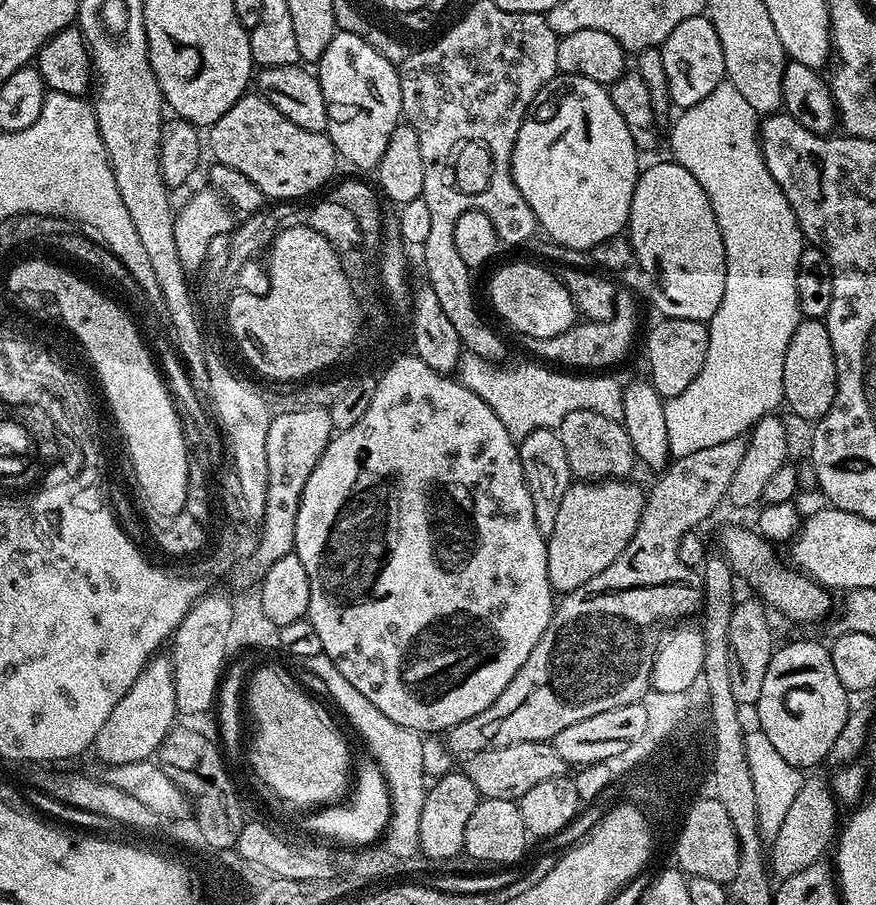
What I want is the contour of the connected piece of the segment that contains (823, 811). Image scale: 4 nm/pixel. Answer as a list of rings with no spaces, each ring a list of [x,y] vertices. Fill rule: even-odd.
[[[805,779],[778,834],[770,841],[770,872],[773,877],[777,876],[781,881],[790,878],[790,874],[798,874],[798,870],[806,870],[806,866],[817,863],[827,848],[829,851],[838,828],[836,808],[838,809],[838,801],[827,779]]]

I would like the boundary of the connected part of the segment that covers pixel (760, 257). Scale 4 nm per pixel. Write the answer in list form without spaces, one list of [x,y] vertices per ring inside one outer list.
[[[725,82],[714,86],[702,102],[694,106],[683,109],[679,113],[680,117],[672,124],[672,133],[667,133],[666,144],[672,147],[671,159],[682,165],[694,178],[698,178],[698,186],[706,190],[706,198],[710,198],[710,206],[714,210],[714,218],[718,218],[718,230],[722,230],[722,242],[726,250],[726,290],[722,294],[722,302],[718,310],[714,313],[711,320],[707,321],[708,337],[710,338],[710,350],[706,350],[706,362],[702,362],[702,370],[682,394],[670,396],[665,399],[664,409],[666,410],[666,434],[670,442],[670,453],[673,457],[691,454],[696,450],[705,449],[708,446],[717,446],[720,442],[727,442],[731,439],[744,436],[763,416],[775,413],[776,407],[784,404],[784,391],[782,390],[782,362],[786,362],[786,346],[790,346],[790,337],[794,335],[794,330],[801,322],[800,307],[798,306],[798,262],[802,258],[802,250],[806,247],[806,241],[802,230],[796,221],[794,210],[790,202],[786,202],[786,194],[774,182],[774,174],[766,170],[766,162],[762,158],[760,149],[760,120],[757,112],[738,94],[737,87]]]

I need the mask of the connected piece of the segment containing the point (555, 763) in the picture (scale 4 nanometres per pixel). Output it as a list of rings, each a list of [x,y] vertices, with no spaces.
[[[527,740],[514,746],[491,748],[485,752],[475,752],[467,757],[462,771],[472,780],[472,785],[478,789],[481,797],[486,800],[502,798],[503,800],[519,801],[538,782],[546,782],[546,778],[558,778],[565,775],[564,759],[554,750],[551,742],[542,740]]]

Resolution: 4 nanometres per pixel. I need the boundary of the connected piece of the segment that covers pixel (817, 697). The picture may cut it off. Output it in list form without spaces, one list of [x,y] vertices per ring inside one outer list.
[[[796,640],[785,648],[780,646],[775,649],[769,669],[766,670],[766,678],[763,679],[761,697],[754,705],[754,711],[760,719],[759,731],[764,732],[766,738],[770,738],[774,750],[778,750],[778,754],[782,754],[782,758],[786,758],[790,766],[807,770],[831,757],[834,742],[838,739],[838,734],[842,734],[842,726],[846,726],[850,715],[848,700],[850,694],[842,686],[842,682],[838,682],[831,651],[825,645],[823,648],[812,640]]]

